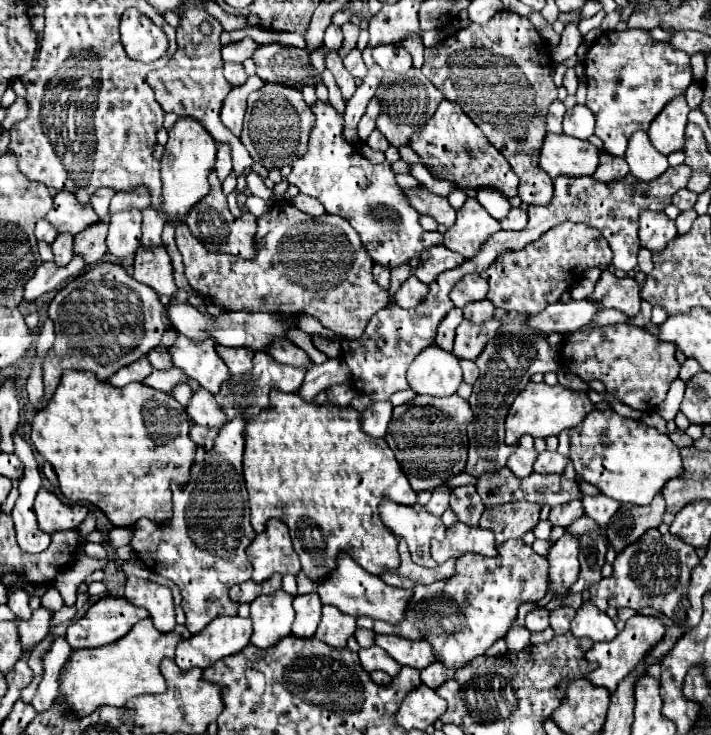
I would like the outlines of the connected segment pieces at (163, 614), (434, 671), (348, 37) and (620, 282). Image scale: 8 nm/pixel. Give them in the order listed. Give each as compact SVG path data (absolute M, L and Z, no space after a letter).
M128 577L126 585L124 585L124 597L136 605L136 607L144 607L150 611L150 617L154 621L154 627L158 631L172 631L176 627L176 619L174 619L174 601L172 601L172 593L168 587L146 581L146 579L138 579L138 577Z
M440 661L430 663L428 667L420 669L420 679L424 685L436 689L440 683L444 683L444 679L450 679L454 675L454 671L448 671L448 667L444 667Z
M344 23L342 25L342 33L344 33L344 43L342 43L342 47L338 49L338 53L340 53L340 57L344 57L344 55L348 55L348 51L352 49L352 47L356 47L356 41L358 41L358 25L354 25L354 23Z
M604 271L596 283L590 299L600 301L604 309L614 307L634 317L640 311L640 285L634 277L616 277L612 271Z

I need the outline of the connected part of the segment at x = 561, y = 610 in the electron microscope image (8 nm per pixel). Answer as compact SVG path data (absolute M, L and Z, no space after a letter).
M558 607L550 613L550 627L554 633L570 633L570 617L576 611L572 607Z

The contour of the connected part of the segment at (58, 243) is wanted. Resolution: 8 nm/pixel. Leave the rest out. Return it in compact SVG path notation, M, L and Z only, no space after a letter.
M60 233L52 243L52 251L54 251L54 263L66 265L74 255L74 237L70 233Z

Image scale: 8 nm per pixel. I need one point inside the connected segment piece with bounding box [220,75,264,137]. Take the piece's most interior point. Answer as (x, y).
(234, 106)

